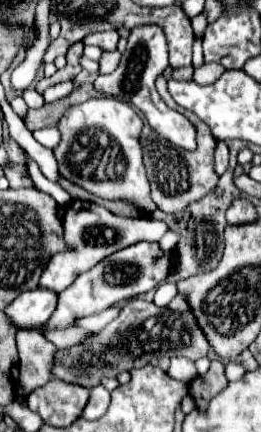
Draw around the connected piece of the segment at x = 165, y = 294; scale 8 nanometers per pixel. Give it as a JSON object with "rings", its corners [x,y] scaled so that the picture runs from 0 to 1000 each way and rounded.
{"rings":[[[628,653],[598,667],[598,681],[590,681],[590,704],[598,708],[636,708],[667,685],[682,681],[682,667],[674,667],[674,653]]]}

